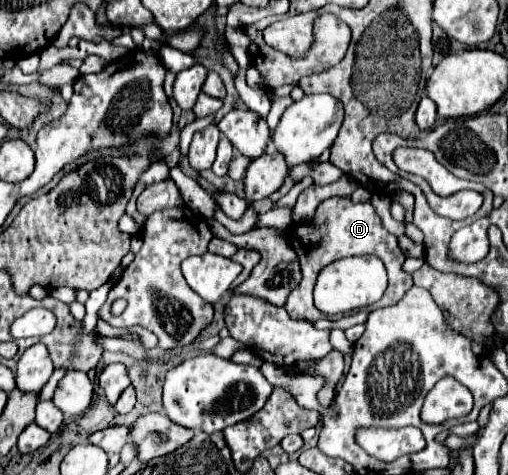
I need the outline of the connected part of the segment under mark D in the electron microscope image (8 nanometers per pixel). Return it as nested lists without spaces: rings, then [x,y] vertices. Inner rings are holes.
[[[328,198],[328,200],[324,200],[320,204],[320,208],[316,212],[316,220],[312,224],[296,224],[288,232],[288,240],[294,246],[296,254],[300,258],[300,264],[302,264],[302,282],[300,282],[298,288],[294,288],[290,292],[288,304],[284,306],[294,320],[316,322],[316,320],[324,318],[314,308],[312,290],[314,290],[314,282],[316,282],[316,276],[318,276],[320,268],[324,268],[326,264],[330,264],[330,262],[334,262],[338,258],[372,254],[372,256],[378,256],[384,262],[384,266],[388,270],[388,288],[386,288],[384,296],[376,304],[368,306],[368,312],[372,312],[376,308],[384,308],[384,306],[396,304],[406,294],[406,290],[412,288],[412,276],[402,270],[402,262],[406,260],[406,256],[400,252],[396,236],[390,234],[382,226],[382,218],[376,214],[376,210],[374,210],[374,206],[370,202],[354,204],[350,198]],[[320,214],[330,214],[330,216],[328,216],[326,222],[320,224]]]

